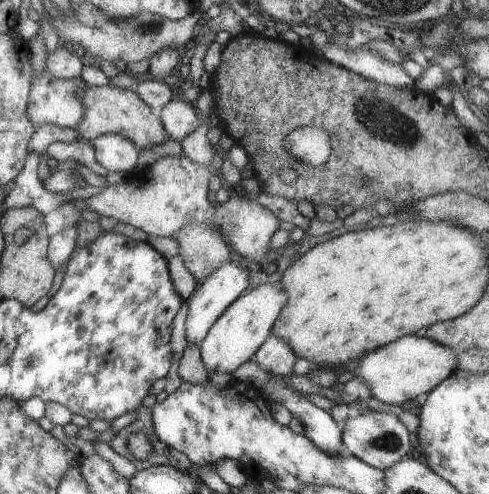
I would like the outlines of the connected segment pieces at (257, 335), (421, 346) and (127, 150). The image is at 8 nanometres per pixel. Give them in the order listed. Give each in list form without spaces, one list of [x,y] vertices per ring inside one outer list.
[[[277,278],[272,284],[264,284],[251,292],[242,293],[214,322],[202,342],[202,358],[207,372],[232,374],[241,364],[249,361],[271,335],[274,322],[287,298],[287,292],[281,288]]]
[[[414,334],[401,336],[365,354],[357,362],[354,376],[361,377],[369,384],[372,397],[388,404],[402,405],[420,394],[428,394],[458,369],[458,353],[428,337]]]
[[[118,133],[100,135],[90,140],[94,147],[95,159],[108,172],[125,171],[134,174],[139,158],[138,148],[130,139]]]

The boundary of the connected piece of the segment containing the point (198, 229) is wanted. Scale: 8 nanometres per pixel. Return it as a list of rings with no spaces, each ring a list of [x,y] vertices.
[[[190,223],[182,226],[172,237],[179,244],[188,270],[198,282],[204,282],[220,265],[232,261],[229,246],[221,233],[211,225]]]

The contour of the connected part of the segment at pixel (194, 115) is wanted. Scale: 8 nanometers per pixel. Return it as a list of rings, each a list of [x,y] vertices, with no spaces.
[[[176,97],[158,111],[158,114],[164,130],[178,142],[198,128],[204,120],[195,109],[195,104]]]

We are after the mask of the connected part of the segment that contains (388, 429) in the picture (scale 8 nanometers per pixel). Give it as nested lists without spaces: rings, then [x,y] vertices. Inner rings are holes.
[[[367,409],[364,414],[360,413],[356,418],[347,419],[343,444],[348,455],[359,458],[375,469],[384,470],[401,461],[406,455],[414,453],[409,433],[398,416],[389,412],[369,412]]]

